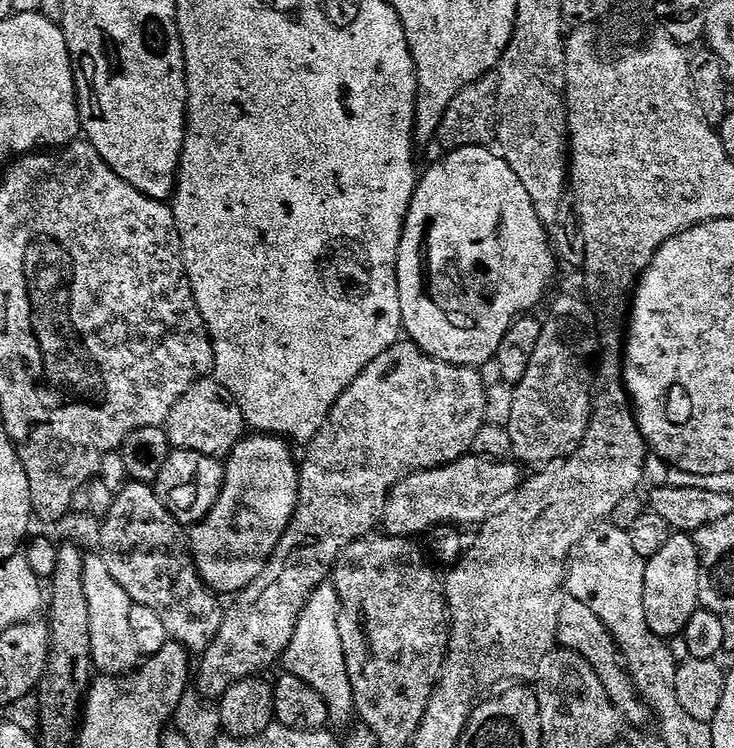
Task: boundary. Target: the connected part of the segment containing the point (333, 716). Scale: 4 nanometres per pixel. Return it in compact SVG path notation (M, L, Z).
M326 594L314 598L314 602L310 604L308 612L304 614L304 618L300 622L300 628L296 632L294 642L286 651L286 658L289 658L294 666L292 668L295 670L295 675L304 680L325 702L329 725L335 731L346 732L353 727L356 720L355 696L337 622L332 616L332 612L322 610L322 606L328 597L329 595Z

